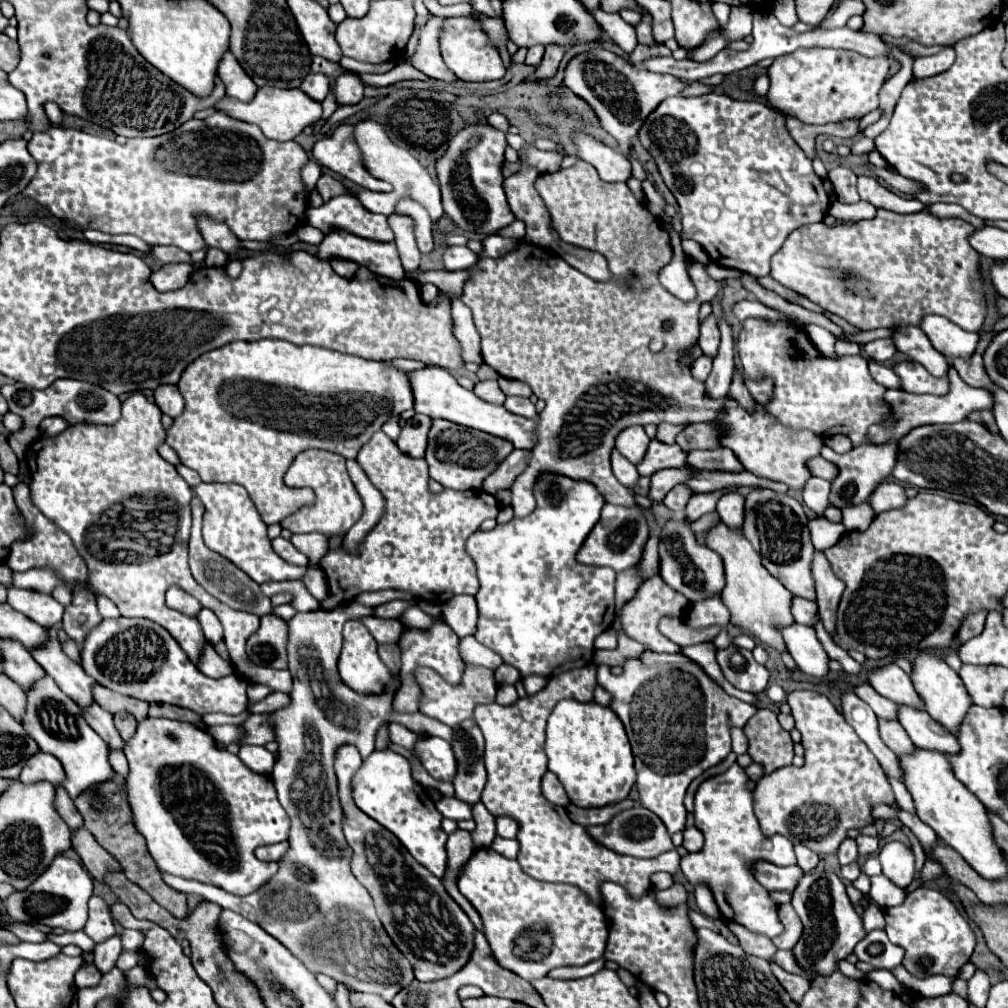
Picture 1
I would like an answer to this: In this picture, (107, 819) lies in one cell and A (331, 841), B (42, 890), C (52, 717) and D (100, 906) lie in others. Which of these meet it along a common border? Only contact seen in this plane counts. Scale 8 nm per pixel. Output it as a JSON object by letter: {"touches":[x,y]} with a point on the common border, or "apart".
{"A":{"touches":[177,889]},"B":"apart","C":{"touches":[94,786]},"D":"apart"}

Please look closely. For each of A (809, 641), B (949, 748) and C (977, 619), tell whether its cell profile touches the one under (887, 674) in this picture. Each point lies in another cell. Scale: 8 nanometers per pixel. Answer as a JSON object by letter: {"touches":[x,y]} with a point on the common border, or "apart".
{"A":"apart","B":{"touches":[911,707]},"C":"apart"}

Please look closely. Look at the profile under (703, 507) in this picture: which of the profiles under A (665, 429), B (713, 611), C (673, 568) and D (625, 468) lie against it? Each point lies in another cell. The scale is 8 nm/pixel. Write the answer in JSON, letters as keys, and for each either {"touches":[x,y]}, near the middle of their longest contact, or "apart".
{"A":"apart","B":"apart","C":{"touches":[686,517]},"D":"apart"}

